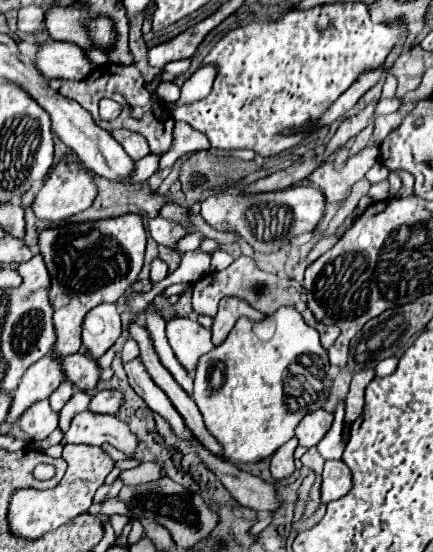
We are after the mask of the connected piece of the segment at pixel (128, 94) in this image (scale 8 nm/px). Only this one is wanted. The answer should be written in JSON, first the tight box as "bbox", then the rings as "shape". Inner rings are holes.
{"bbox":[58,63,174,155],"shape":[[[108,63],[104,67],[94,69],[86,79],[82,81],[64,81],[64,85],[58,91],[60,95],[74,99],[76,103],[80,103],[84,109],[90,111],[90,115],[94,117],[96,125],[106,129],[106,131],[116,131],[116,129],[128,129],[128,131],[138,131],[142,137],[146,137],[148,145],[150,145],[150,153],[152,155],[162,155],[166,151],[170,151],[172,143],[174,143],[174,119],[170,115],[170,111],[160,105],[158,101],[154,101],[150,97],[150,91],[144,85],[144,79],[140,75],[140,71],[136,67],[126,67],[126,65],[114,65]],[[102,97],[114,99],[118,101],[124,109],[122,113],[114,119],[114,121],[102,121],[98,117],[98,101]]]}

